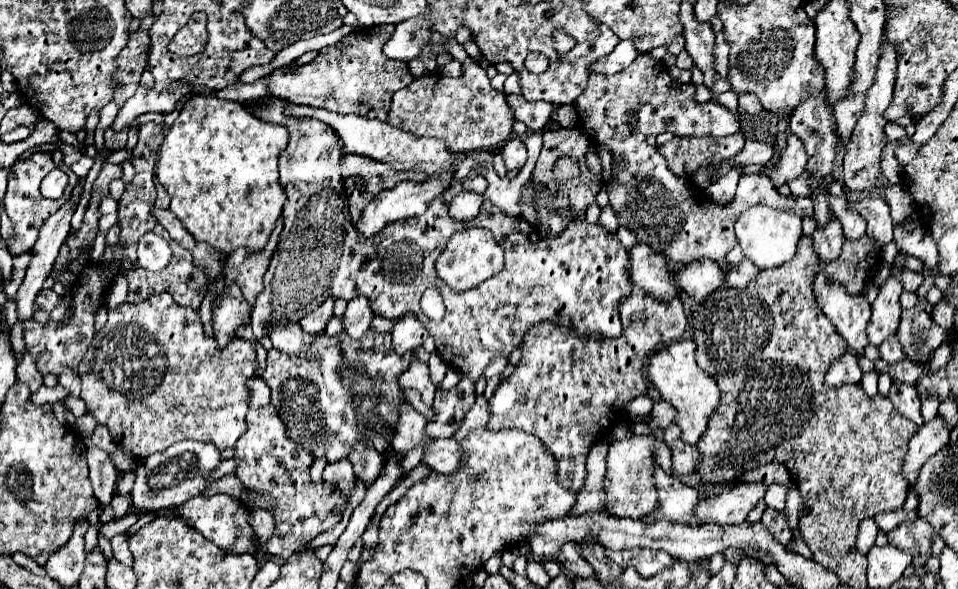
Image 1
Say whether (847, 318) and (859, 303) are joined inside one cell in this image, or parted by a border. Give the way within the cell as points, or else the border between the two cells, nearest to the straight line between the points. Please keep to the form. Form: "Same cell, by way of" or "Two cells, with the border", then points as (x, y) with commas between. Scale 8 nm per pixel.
Same cell, by way of (845, 307)

